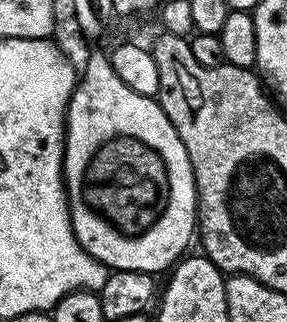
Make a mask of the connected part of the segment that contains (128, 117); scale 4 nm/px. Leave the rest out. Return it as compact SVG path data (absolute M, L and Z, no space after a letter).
M99 61L93 62L91 69L80 72L77 87L69 99L69 108L65 114L65 165L63 168L65 177L65 193L69 196L69 216L75 237L81 248L92 259L98 259L106 267L113 271L157 271L168 272L186 254L185 246L194 242L195 228L199 223L199 208L197 206L197 183L193 180L193 166L187 157L187 149L183 141L179 141L179 133L175 133L175 125L167 121L167 113L163 113L161 104L156 98L135 93L135 89L127 89L115 69L104 67Z

